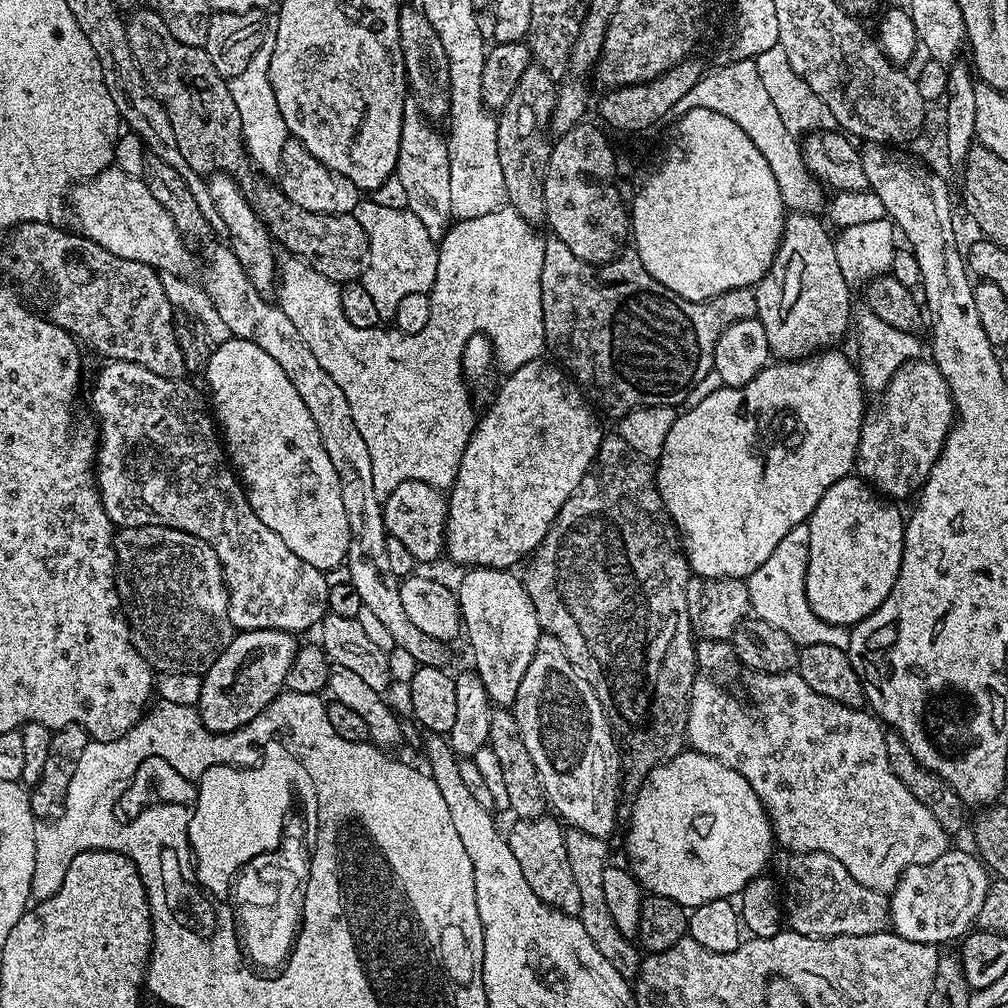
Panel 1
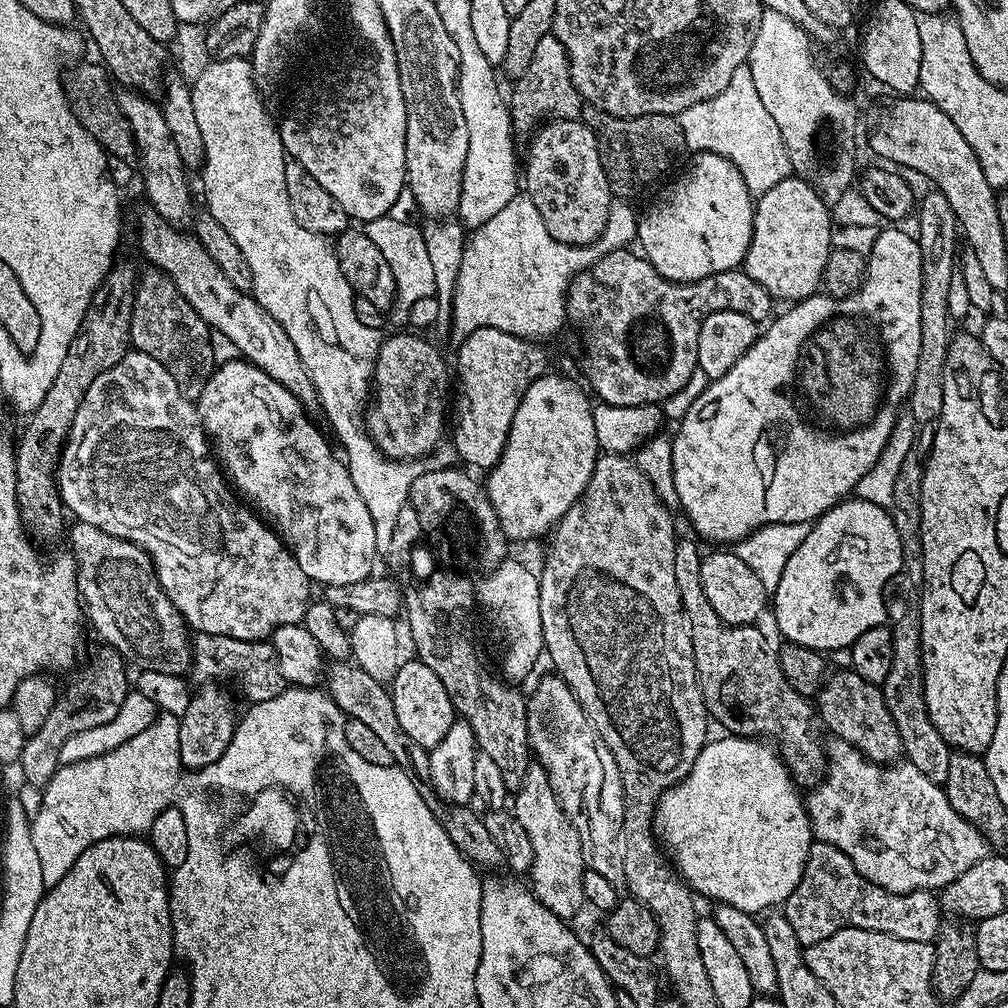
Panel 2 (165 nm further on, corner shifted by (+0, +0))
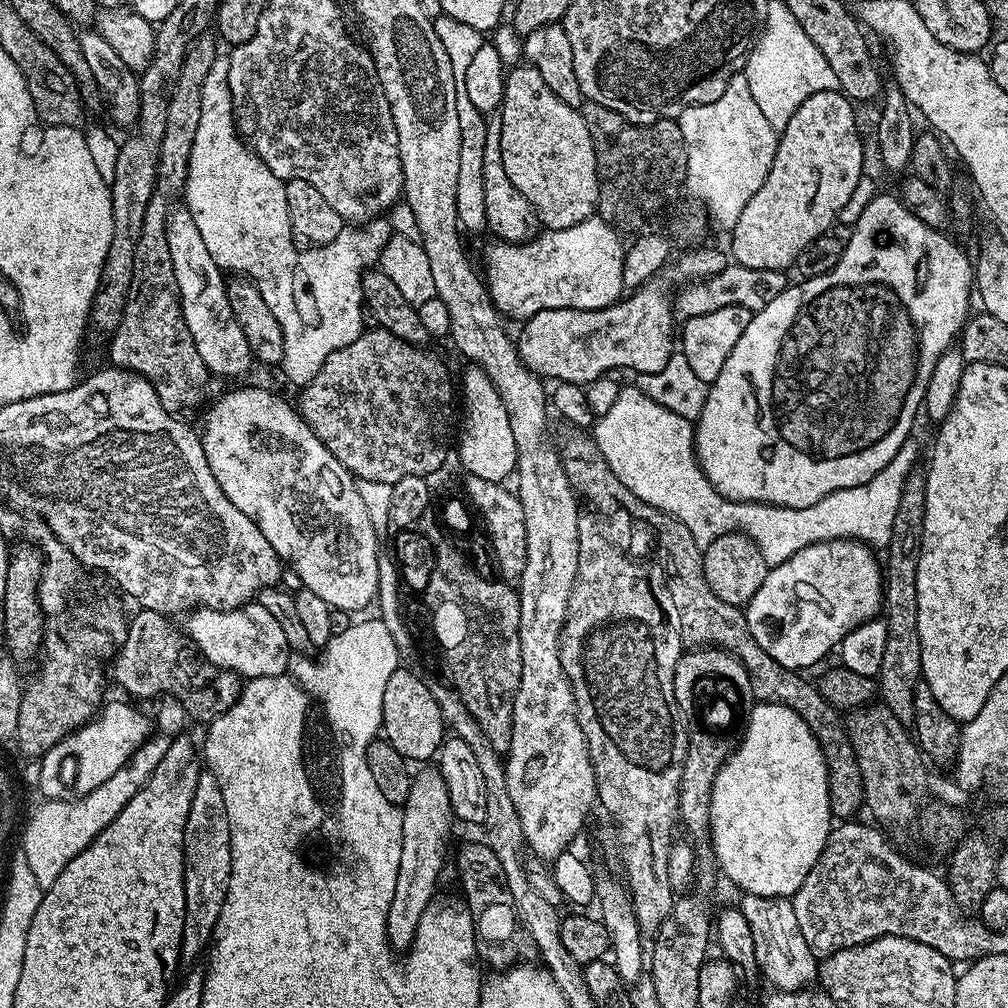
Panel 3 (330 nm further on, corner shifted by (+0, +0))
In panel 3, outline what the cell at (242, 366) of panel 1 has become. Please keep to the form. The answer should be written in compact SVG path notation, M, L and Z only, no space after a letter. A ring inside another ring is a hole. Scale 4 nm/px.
M236 388L233 392L226 393L209 410L208 417L204 420L204 432L202 428L198 436L198 444L206 462L210 462L210 474L214 474L218 486L222 486L222 494L226 494L226 498L230 498L230 502L234 502L234 506L238 506L238 510L242 510L242 514L246 514L246 518L250 518L258 526L258 530L262 530L262 538L266 538L266 542L270 542L270 546L276 551L281 561L286 562L287 567L289 564L296 571L297 578L301 580L299 583L303 587L316 588L318 598L322 598L322 602L326 602L329 608L340 608L351 614L358 613L359 608L364 608L371 600L373 603L377 599L380 591L378 586L378 558L381 553L376 549L378 537L370 522L370 514L364 496L360 494L356 496L356 485L358 484L352 473L345 470L342 462L320 441L315 430L311 428L295 407L292 409L286 401L279 400L274 393L267 392L264 388Z

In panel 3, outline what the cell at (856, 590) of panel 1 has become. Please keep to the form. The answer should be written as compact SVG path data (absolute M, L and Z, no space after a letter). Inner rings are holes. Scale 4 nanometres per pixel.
M839 538L837 540L823 540L821 544L811 544L802 550L798 550L798 554L794 554L786 562L774 564L769 567L765 575L765 581L762 586L758 587L758 592L746 605L746 619L748 621L748 629L750 634L758 646L762 646L762 650L766 650L766 654L770 654L770 658L774 658L774 662L778 662L784 668L793 670L805 670L804 668L812 668L828 651L839 649L840 643L848 634L854 631L860 624L867 624L869 620L877 619L878 613L882 608L884 598L884 588L886 585L886 576L882 571L882 564L876 561L876 556L872 552L873 549L867 543L861 542L856 538Z

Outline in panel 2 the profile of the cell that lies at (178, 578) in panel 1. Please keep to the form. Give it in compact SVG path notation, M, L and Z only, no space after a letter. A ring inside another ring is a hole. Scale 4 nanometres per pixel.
M76 520L73 525L70 551L76 557L76 586L82 590L85 601L96 600L96 605L88 612L87 623L89 620L92 624L98 624L102 620L102 613L108 613L115 632L110 640L111 645L129 665L137 664L137 669L140 670L161 671L162 674L183 677L185 671L192 668L190 629L184 623L180 611L172 605L170 598L160 587L151 555L133 540L106 534L98 530L98 526L90 526L90 522L85 520Z

